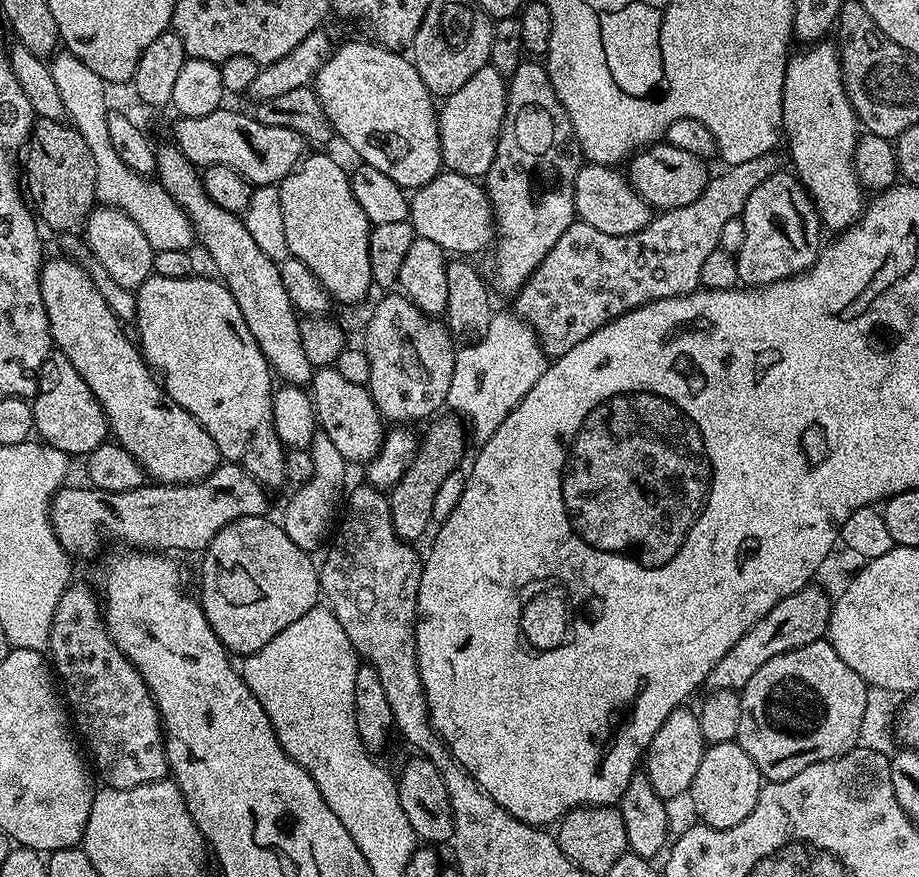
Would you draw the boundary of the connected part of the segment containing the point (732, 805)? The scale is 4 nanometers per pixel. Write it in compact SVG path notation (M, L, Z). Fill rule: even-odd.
M739 742L709 744L705 747L702 766L698 766L698 774L694 774L694 782L690 789L692 808L697 812L699 823L708 824L712 828L729 828L738 826L750 810L758 802L758 794L762 787L762 777L758 766L742 750Z

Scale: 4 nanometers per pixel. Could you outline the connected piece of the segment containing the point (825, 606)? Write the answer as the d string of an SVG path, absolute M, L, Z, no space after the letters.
M809 586L790 594L790 598L782 598L770 614L766 614L726 654L722 654L722 662L710 670L706 684L709 689L721 692L722 690L742 690L770 658L778 654L786 654L792 648L801 648L810 642L821 639L828 631L830 614L832 613L833 601L828 600L824 592L819 592L816 586Z

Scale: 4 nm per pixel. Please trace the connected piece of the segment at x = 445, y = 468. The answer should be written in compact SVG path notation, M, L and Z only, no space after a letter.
M441 415L427 425L429 428L425 430L424 437L423 434L419 437L416 452L408 469L390 489L394 530L402 539L409 542L416 542L416 539L427 530L428 524L433 523L434 498L438 494L438 486L442 486L442 481L461 467L460 459L464 456L466 428L455 415L447 415Z

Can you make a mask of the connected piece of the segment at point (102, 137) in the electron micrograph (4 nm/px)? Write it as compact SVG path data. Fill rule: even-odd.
M60 50L51 57L50 67L54 83L58 86L58 98L62 98L64 115L76 127L78 134L86 142L90 154L94 158L94 174L96 175L96 198L101 205L122 210L146 234L146 242L156 251L182 250L188 252L194 244L194 235L190 218L184 213L182 206L170 196L159 183L151 182L130 170L122 158L118 158L114 146L110 142L110 122L108 114L108 96L104 93L106 81L98 78L82 58L73 52Z

